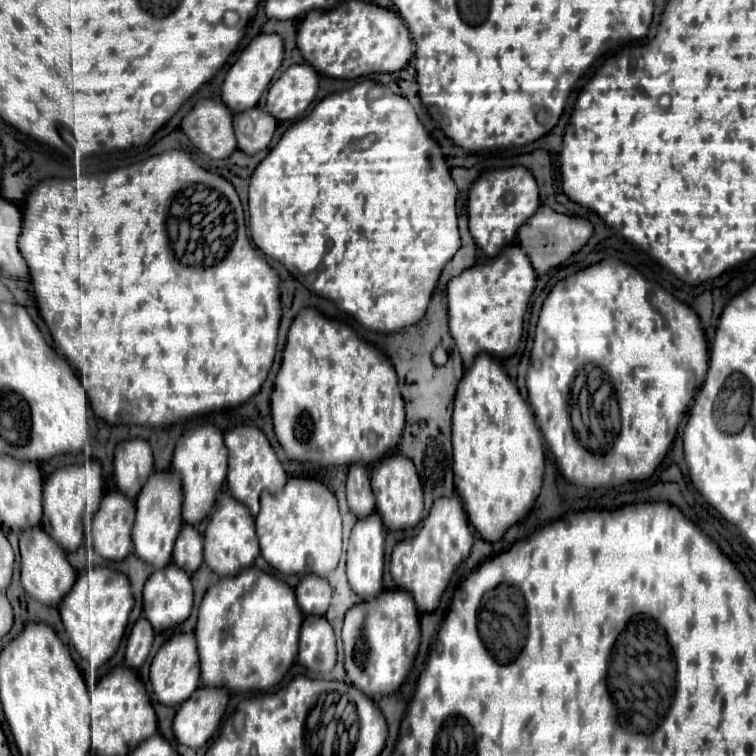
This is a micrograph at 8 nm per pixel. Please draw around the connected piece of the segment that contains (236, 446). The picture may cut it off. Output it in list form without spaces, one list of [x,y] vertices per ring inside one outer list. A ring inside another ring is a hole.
[[[235,426],[227,430],[225,444],[229,450],[229,470],[227,470],[227,488],[231,490],[231,496],[249,508],[253,516],[259,512],[259,494],[263,490],[279,490],[287,482],[287,472],[283,464],[279,462],[271,442],[257,426]]]

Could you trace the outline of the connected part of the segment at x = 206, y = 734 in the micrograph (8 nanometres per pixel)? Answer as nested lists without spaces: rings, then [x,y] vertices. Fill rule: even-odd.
[[[197,688],[183,704],[179,704],[173,732],[181,744],[191,748],[203,746],[219,728],[221,716],[229,702],[227,688]]]

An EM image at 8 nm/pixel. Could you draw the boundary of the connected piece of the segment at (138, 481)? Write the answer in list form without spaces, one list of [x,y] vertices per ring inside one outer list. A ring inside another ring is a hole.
[[[143,438],[119,442],[115,448],[113,466],[117,488],[135,500],[139,488],[143,488],[145,480],[153,472],[153,454],[149,442]]]

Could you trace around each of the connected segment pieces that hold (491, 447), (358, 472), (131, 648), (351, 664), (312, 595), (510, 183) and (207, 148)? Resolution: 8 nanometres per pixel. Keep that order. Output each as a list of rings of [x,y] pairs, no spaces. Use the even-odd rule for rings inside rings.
[[[483,352],[465,368],[453,400],[451,430],[455,490],[479,536],[495,542],[531,510],[541,490],[545,464],[535,416],[495,356]]]
[[[363,464],[349,466],[347,504],[355,512],[357,518],[363,518],[375,510],[375,496],[369,484],[369,468]]]
[[[141,616],[133,628],[131,628],[131,634],[127,638],[127,650],[125,650],[125,664],[133,670],[139,670],[143,666],[143,662],[147,660],[149,656],[149,650],[151,650],[151,644],[153,644],[153,636],[155,636],[155,630],[151,628],[149,620],[145,616]]]
[[[383,590],[371,600],[363,600],[363,604],[355,604],[347,610],[343,622],[343,654],[345,654],[345,672],[347,680],[355,684],[363,694],[371,698],[379,698],[395,692],[407,678],[415,654],[419,650],[419,610],[415,608],[415,600],[411,600],[409,592],[403,590]]]
[[[303,576],[295,588],[303,614],[323,616],[331,604],[331,586],[321,576]]]
[[[513,166],[483,172],[473,182],[467,200],[471,236],[487,256],[497,256],[503,246],[513,244],[519,226],[525,224],[537,212],[537,208],[539,208],[539,190],[529,168]]]
[[[201,98],[183,118],[181,130],[187,138],[211,158],[227,158],[237,142],[231,126],[231,110],[213,98]]]

